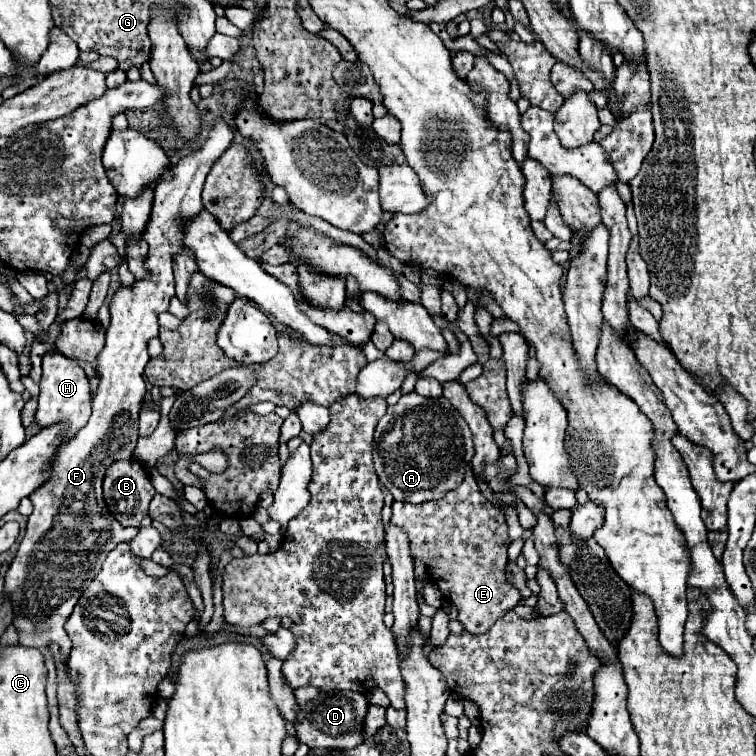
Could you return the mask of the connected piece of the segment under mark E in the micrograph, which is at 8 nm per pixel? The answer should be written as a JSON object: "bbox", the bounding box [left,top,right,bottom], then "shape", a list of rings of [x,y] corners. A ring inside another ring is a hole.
{"bbox":[392,467,520,633],"shape":[[[470,467],[466,469],[464,481],[440,501],[422,505],[394,501],[392,523],[406,529],[412,557],[424,561],[430,579],[440,587],[444,597],[458,607],[458,621],[466,631],[484,633],[496,619],[518,605],[520,591],[512,587],[504,575],[510,545],[504,515],[480,493]]]}

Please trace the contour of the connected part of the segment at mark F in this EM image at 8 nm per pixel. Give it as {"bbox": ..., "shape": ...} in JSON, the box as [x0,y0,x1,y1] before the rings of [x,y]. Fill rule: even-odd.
{"bbox":[4,119,232,661],"shape":[[[218,119],[206,143],[172,167],[172,181],[160,181],[154,189],[150,221],[142,235],[150,247],[144,261],[150,277],[136,279],[132,287],[120,285],[110,301],[112,323],[106,331],[106,347],[96,359],[100,385],[92,415],[82,431],[60,447],[54,477],[30,495],[34,513],[28,517],[24,539],[4,577],[4,595],[12,601],[18,643],[24,647],[48,651],[48,645],[56,643],[66,661],[72,649],[70,637],[64,631],[68,615],[84,593],[84,587],[98,575],[108,553],[138,533],[134,527],[122,527],[110,515],[102,495],[102,479],[110,463],[130,459],[134,453],[138,413],[146,393],[144,367],[150,361],[148,341],[158,337],[158,315],[168,311],[168,303],[174,297],[172,261],[182,251],[182,227],[186,219],[202,211],[200,195],[206,175],[222,151],[230,147],[232,135],[232,127]]]}

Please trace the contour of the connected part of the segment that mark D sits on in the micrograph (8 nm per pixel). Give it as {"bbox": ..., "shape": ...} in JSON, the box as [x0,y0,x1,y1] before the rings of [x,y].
{"bbox":[294,691,368,749],"shape":[[[318,691],[314,699],[296,707],[302,709],[300,719],[294,723],[296,739],[310,749],[352,749],[364,743],[364,715],[368,709],[366,695],[354,691]]]}

